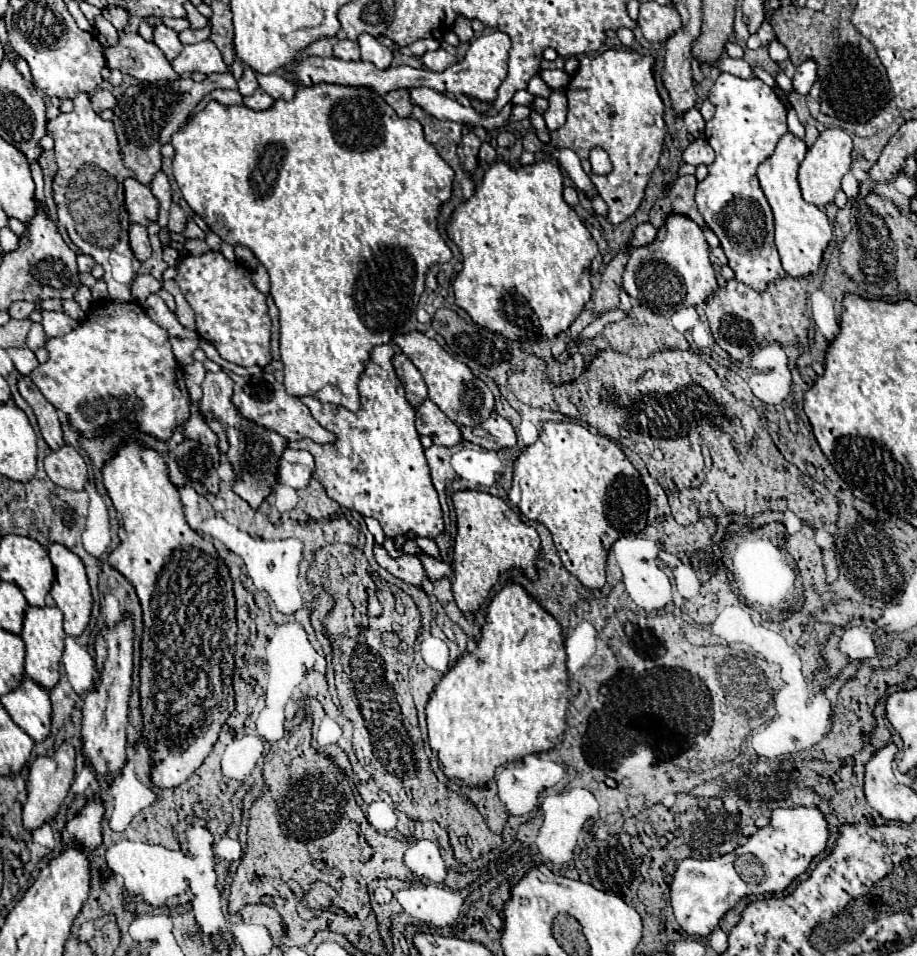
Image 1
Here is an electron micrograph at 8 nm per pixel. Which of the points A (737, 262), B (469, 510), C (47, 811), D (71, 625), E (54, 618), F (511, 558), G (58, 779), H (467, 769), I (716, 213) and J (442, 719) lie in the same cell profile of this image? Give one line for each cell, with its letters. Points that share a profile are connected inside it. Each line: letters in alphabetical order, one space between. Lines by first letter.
A I
B F
C G
D
E
H J

